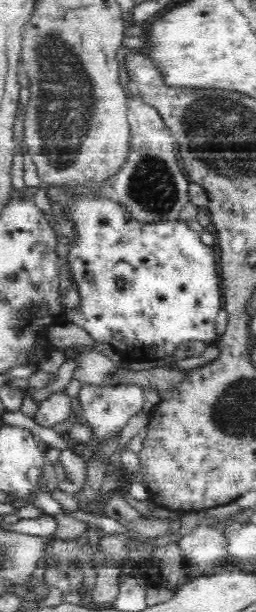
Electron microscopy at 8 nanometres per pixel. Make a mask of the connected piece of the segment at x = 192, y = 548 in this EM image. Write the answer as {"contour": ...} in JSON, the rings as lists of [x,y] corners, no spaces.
{"contour":[[[211,526],[196,527],[190,534],[180,538],[178,542],[181,556],[186,566],[203,569],[219,566],[221,559],[228,555],[228,537]]]}

